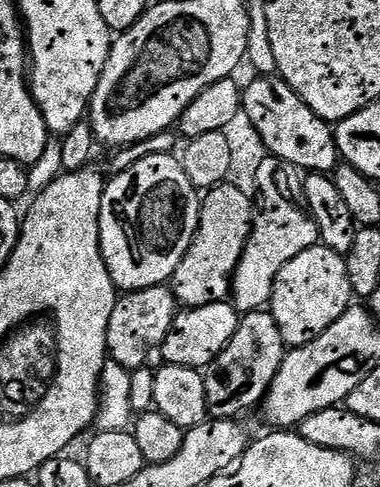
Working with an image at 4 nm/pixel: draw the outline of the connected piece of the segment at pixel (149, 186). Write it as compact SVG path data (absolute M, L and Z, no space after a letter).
M148 154L145 158L138 159L133 166L126 167L121 174L116 174L113 178L109 177L107 179L104 195L102 196L102 208L100 209L100 251L114 284L121 291L145 290L151 286L162 286L171 279L173 272L178 268L178 264L182 264L182 260L196 235L196 229L200 223L201 201L201 195L194 188L194 184L190 184L190 180L186 176L183 161L179 157L171 158L168 154Z

